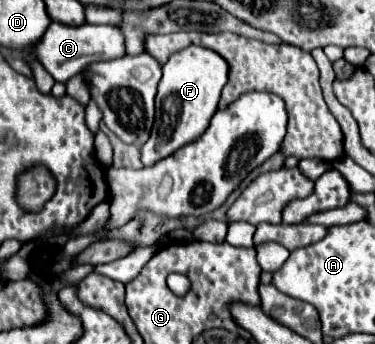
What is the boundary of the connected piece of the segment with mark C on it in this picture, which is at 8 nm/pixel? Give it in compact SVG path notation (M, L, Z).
M52 22L48 26L46 34L42 36L42 40L36 44L36 48L32 52L36 54L38 62L52 74L52 78L56 82L66 84L72 76L82 72L92 62L112 60L112 58L124 56L126 54L126 46L124 46L124 34L114 26L82 24L82 26L74 28L74 26L64 26L64 24Z

